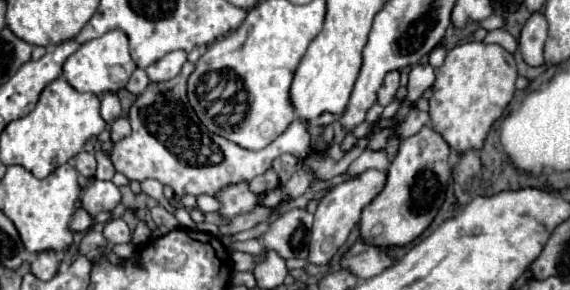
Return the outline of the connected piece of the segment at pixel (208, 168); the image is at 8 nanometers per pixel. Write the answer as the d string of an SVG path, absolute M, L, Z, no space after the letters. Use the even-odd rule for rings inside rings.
M184 63L178 77L150 83L142 95L130 107L130 125L132 135L118 141L110 155L116 171L126 175L130 181L156 179L162 185L174 189L176 199L182 195L216 195L222 187L240 181L252 181L256 175L262 175L270 169L270 163L282 153L292 153L298 159L306 159L310 153L310 133L308 121L296 119L288 125L288 129L274 139L268 147L260 151L246 151L240 145L208 131L186 97L186 81L194 71L192 63Z

